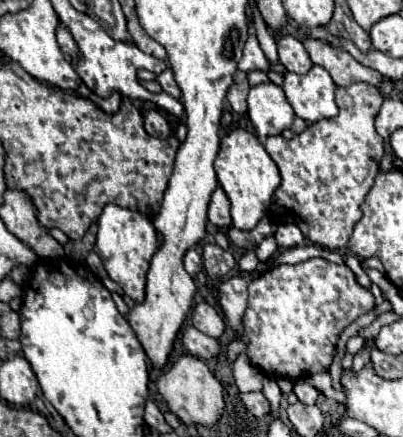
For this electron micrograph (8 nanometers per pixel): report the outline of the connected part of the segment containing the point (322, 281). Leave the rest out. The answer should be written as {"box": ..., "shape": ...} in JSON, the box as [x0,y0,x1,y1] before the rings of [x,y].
{"box":[227,257,371,379],"shape":[[[323,257],[297,265],[279,265],[249,283],[249,303],[243,315],[249,343],[243,345],[233,339],[227,347],[227,357],[229,361],[235,361],[245,349],[253,367],[267,375],[287,379],[329,371],[343,329],[371,309],[371,291],[357,285],[355,275],[347,265],[337,265]]]}

